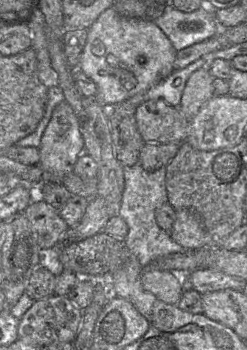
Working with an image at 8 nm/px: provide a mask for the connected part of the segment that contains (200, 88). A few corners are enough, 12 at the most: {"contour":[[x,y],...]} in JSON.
{"contour":[[207,67],[190,75],[179,104],[187,119],[214,96]]}

